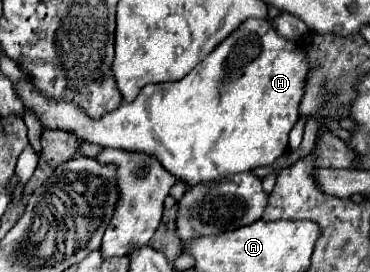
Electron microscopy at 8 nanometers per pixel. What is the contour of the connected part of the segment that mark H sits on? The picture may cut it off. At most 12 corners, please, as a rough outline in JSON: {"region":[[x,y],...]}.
{"region":[[250,18],[186,78],[42,128],[154,156],[188,186],[274,164],[308,58]]}

